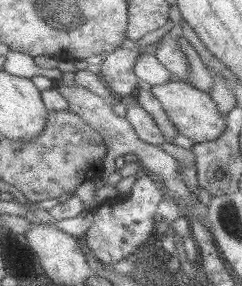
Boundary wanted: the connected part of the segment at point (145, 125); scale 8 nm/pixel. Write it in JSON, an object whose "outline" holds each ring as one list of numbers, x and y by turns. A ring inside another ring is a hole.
{"outline":[[129,95,121,99,121,105,126,108,126,118,132,122,132,126,137,130,138,136,144,142,156,146,162,146,166,137,162,129,144,108,141,107,136,95]]}

